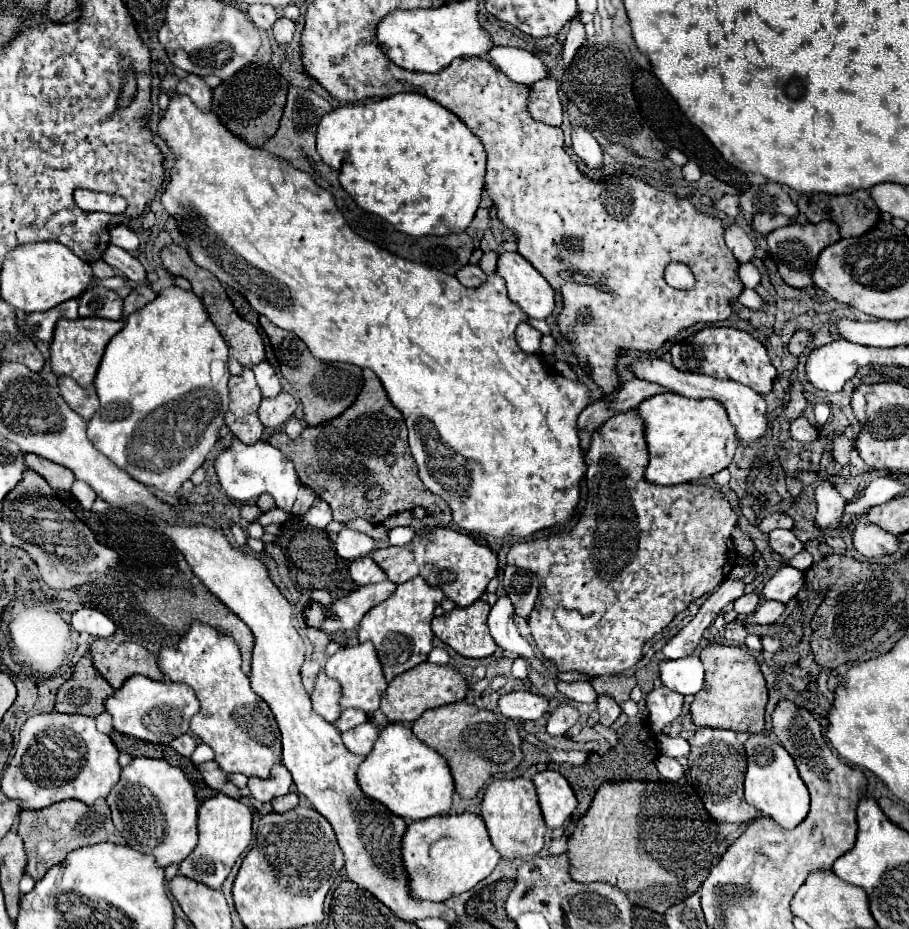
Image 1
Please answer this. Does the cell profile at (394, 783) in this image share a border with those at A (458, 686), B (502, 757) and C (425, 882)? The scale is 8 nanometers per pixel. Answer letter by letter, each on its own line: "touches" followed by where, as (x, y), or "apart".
A: touches (400, 722)
B: touches (438, 752)
C: touches (426, 818)

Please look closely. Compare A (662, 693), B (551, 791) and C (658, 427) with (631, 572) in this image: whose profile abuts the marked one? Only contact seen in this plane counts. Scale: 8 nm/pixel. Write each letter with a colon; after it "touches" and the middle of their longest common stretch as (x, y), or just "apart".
A: apart
B: apart
C: touches (648, 458)

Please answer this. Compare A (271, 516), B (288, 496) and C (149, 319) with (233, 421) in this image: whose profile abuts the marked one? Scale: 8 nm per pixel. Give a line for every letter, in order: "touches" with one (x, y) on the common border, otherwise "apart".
A: apart
B: touches (246, 443)
C: touches (228, 401)

